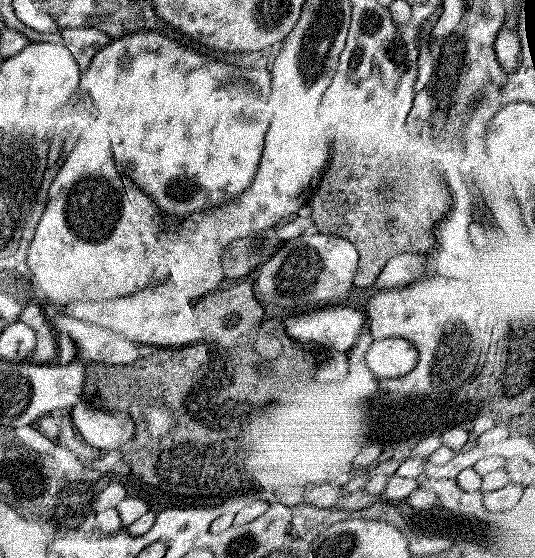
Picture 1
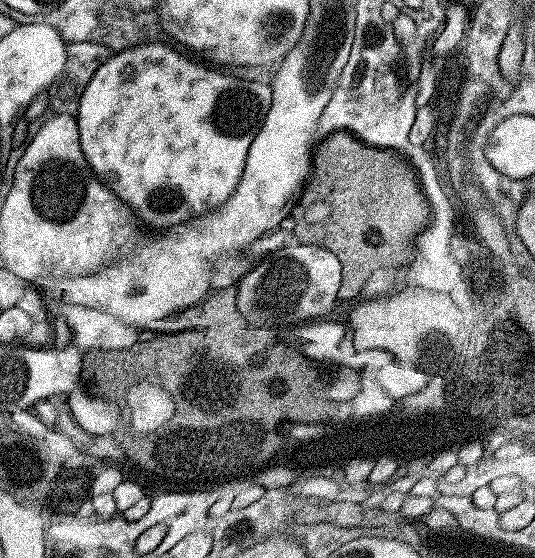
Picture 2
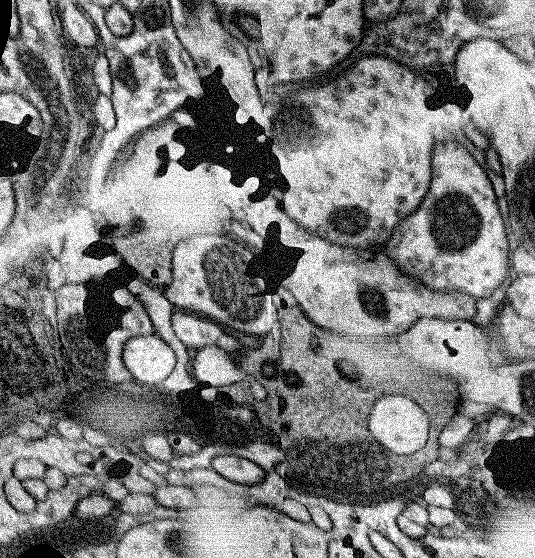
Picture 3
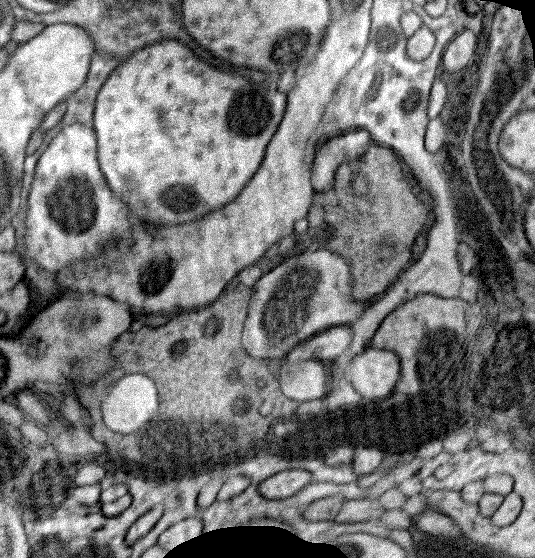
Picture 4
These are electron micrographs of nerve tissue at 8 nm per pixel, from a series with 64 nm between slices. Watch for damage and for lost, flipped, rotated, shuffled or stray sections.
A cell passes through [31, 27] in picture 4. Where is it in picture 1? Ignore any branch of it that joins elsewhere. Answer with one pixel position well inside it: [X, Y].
[10, 42]

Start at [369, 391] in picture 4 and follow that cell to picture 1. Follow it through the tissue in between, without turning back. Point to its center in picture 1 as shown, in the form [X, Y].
[390, 358]

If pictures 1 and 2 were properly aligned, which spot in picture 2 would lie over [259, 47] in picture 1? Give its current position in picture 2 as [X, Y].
[262, 61]

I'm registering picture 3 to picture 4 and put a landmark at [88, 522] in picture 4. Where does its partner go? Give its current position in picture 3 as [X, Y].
[440, 543]

